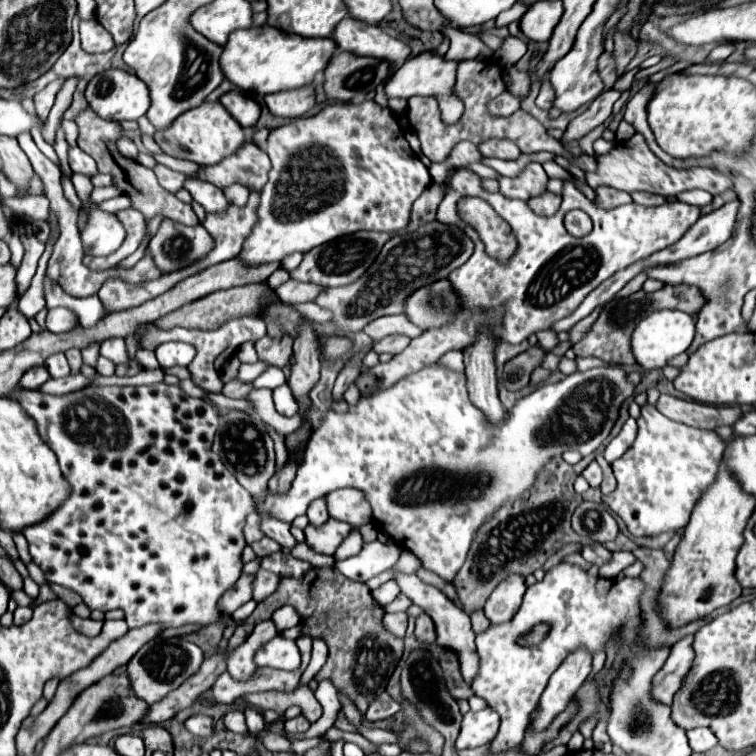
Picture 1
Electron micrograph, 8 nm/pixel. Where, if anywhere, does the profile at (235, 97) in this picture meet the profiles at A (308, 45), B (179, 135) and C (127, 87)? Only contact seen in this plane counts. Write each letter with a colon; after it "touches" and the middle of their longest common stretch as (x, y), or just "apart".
A: touches (244, 92)
B: touches (231, 115)
C: apart

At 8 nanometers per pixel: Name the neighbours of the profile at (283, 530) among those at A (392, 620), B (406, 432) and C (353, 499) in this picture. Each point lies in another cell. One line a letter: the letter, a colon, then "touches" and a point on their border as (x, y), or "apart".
A: apart
B: touches (276, 518)
C: apart

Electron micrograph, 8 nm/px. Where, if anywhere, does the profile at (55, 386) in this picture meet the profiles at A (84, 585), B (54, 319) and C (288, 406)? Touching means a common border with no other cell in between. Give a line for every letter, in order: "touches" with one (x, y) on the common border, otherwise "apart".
A: touches (61, 395)
B: apart
C: apart

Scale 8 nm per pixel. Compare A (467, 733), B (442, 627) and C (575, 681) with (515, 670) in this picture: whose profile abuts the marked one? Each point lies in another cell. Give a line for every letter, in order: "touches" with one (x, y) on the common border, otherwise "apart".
A: touches (499, 721)
B: touches (478, 660)
C: touches (557, 668)

